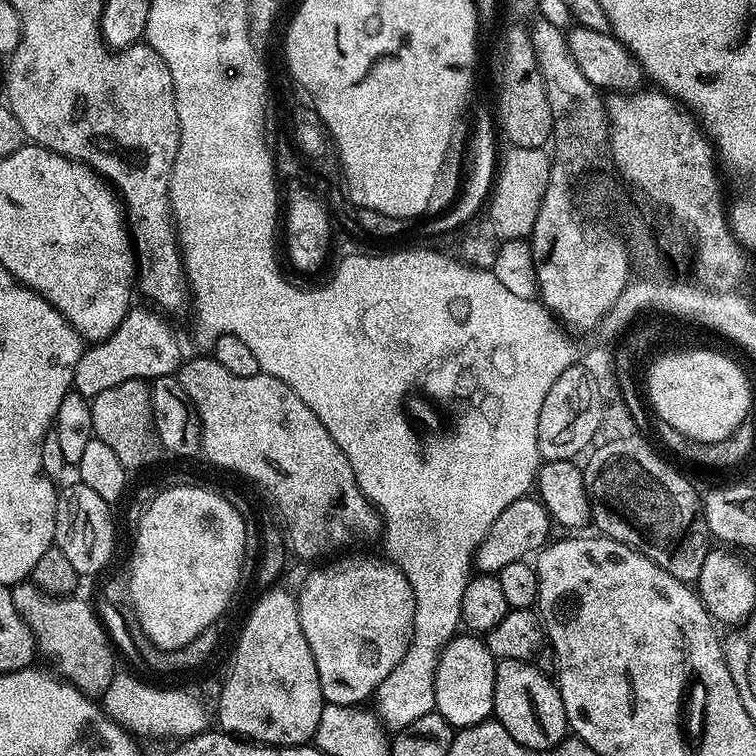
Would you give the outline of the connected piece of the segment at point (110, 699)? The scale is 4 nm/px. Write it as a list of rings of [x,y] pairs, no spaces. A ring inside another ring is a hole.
[[[117,674],[110,686],[106,686],[102,707],[107,716],[137,738],[149,736],[152,740],[179,742],[189,740],[209,727],[208,712],[194,693],[183,692],[180,688],[155,688],[136,676]]]

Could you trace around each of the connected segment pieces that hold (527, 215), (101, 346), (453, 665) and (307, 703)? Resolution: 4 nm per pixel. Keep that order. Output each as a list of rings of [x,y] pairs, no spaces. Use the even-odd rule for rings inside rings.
[[[514,146],[507,150],[489,197],[488,211],[490,210],[490,218],[495,226],[493,229],[501,239],[522,240],[531,237],[542,198],[549,185],[552,160],[548,158],[544,148]]]
[[[139,306],[129,308],[126,318],[122,318],[122,322],[105,340],[85,347],[78,358],[78,366],[74,366],[72,379],[73,389],[79,396],[91,398],[127,380],[151,382],[158,376],[173,375],[179,369],[182,363],[180,344],[171,326],[163,320],[165,317],[152,312]]]
[[[457,634],[444,647],[434,678],[435,711],[440,712],[453,729],[469,728],[493,715],[496,661],[483,639],[476,634]]]
[[[280,587],[264,590],[240,632],[232,669],[220,692],[218,728],[257,744],[295,748],[315,741],[325,701],[314,655],[299,621],[297,597]]]

